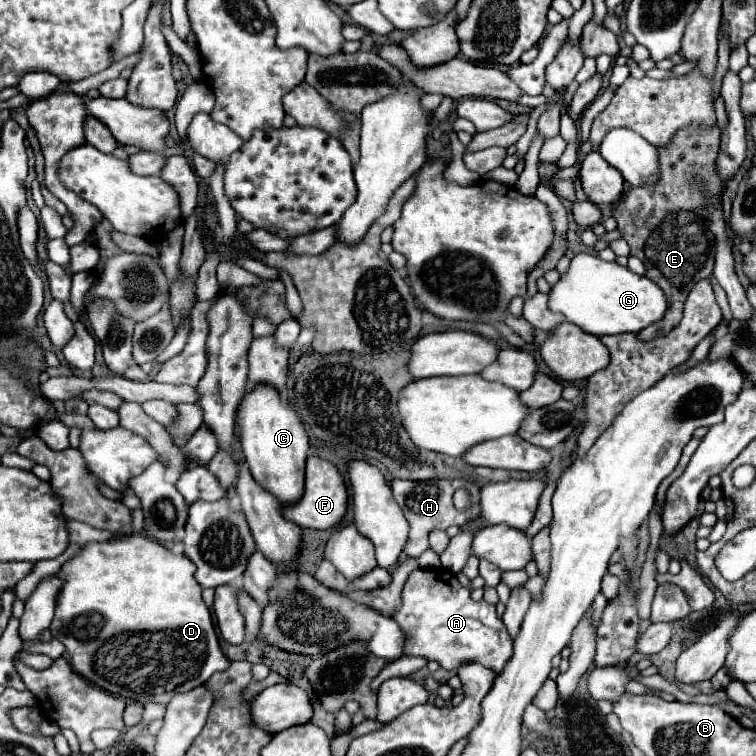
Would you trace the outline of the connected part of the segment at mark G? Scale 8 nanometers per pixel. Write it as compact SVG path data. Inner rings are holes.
M582 252L570 260L570 268L552 286L548 308L564 314L568 322L580 326L584 332L600 336L640 332L660 320L668 304L664 292L646 276L638 276L616 262L606 262L592 252Z

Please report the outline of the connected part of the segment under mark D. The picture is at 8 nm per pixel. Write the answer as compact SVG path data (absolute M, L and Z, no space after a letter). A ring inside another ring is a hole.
M118 536L108 542L90 542L82 548L82 552L78 556L68 560L58 572L58 576L62 576L66 580L66 584L64 584L60 596L56 598L56 614L54 614L50 632L66 646L74 670L80 676L84 676L86 680L90 680L92 684L104 688L110 694L116 694L126 700L136 700L140 704L148 704L148 702L168 704L174 694L188 692L196 686L202 686L214 672L226 670L230 666L228 658L224 656L224 652L218 644L218 636L214 632L210 610L206 608L206 604L202 600L202 586L194 580L194 570L196 568L192 566L192 562L188 562L188 558L184 554L172 554L168 548L164 548L162 544L158 544L146 536Z

